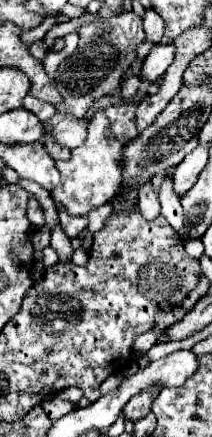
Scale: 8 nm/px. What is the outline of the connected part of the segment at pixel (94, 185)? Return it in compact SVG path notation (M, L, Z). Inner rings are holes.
M96 110L90 126L88 126L88 138L84 140L82 146L72 150L70 160L56 160L56 168L62 176L60 186L50 188L52 200L66 208L70 216L86 216L90 210L106 204L110 198L114 198L120 190L122 184L122 168L120 168L120 152L124 144L120 144L114 136L112 130L108 128L108 118L104 110Z

